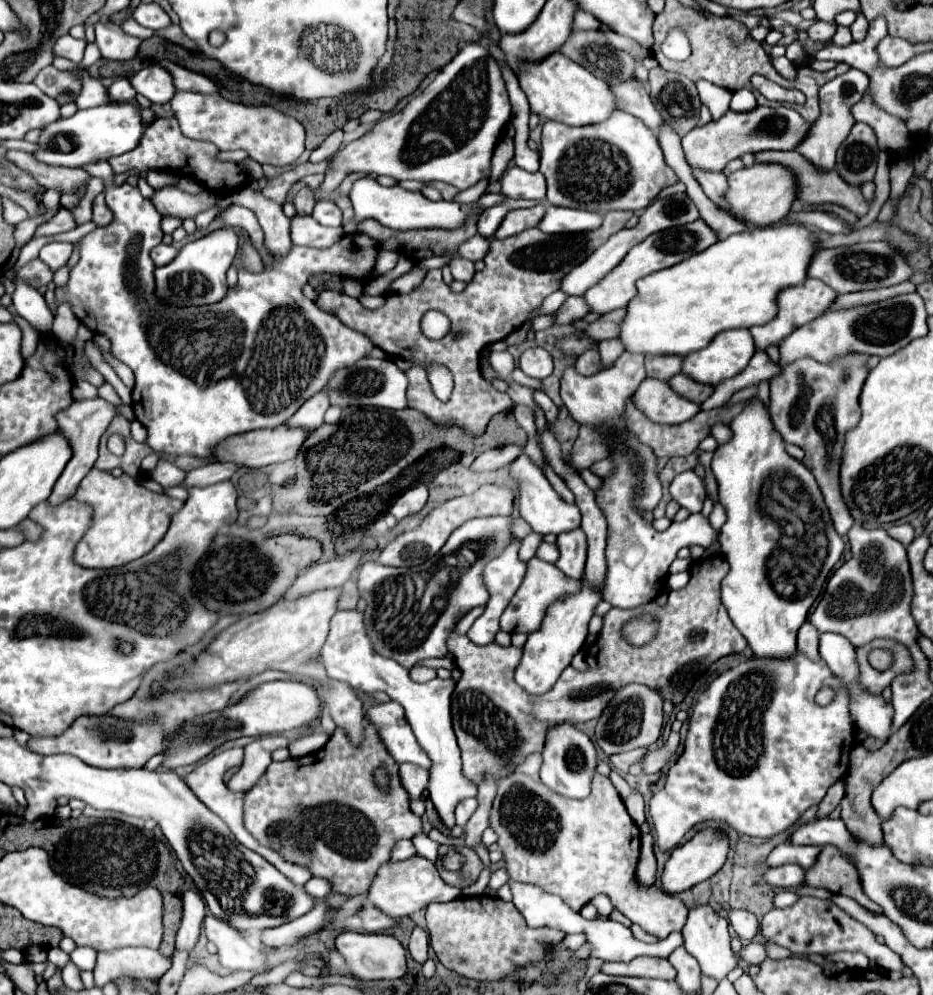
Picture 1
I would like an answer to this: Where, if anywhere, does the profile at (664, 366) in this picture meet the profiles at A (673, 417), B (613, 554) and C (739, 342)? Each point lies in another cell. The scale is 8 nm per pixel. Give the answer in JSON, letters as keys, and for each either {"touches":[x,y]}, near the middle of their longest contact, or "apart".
{"A":{"touches":[656,379]},"B":{"touches":[644,366]},"C":{"touches":[680,364]}}

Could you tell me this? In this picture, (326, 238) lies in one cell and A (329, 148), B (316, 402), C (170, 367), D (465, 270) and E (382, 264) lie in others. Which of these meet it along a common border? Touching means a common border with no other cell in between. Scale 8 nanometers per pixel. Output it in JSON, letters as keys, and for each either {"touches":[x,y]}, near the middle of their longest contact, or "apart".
{"A":"apart","B":"apart","C":{"touches":[319,248]},"D":"apart","E":"apart"}

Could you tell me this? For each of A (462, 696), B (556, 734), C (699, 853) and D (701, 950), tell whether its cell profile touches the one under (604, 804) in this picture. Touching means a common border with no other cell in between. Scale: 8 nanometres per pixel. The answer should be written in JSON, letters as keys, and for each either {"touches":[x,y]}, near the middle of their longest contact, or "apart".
{"A":{"touches":[519,763]},"B":{"touches":[557,791]},"C":{"touches":[669,894]},"D":{"touches":[686,919]}}

